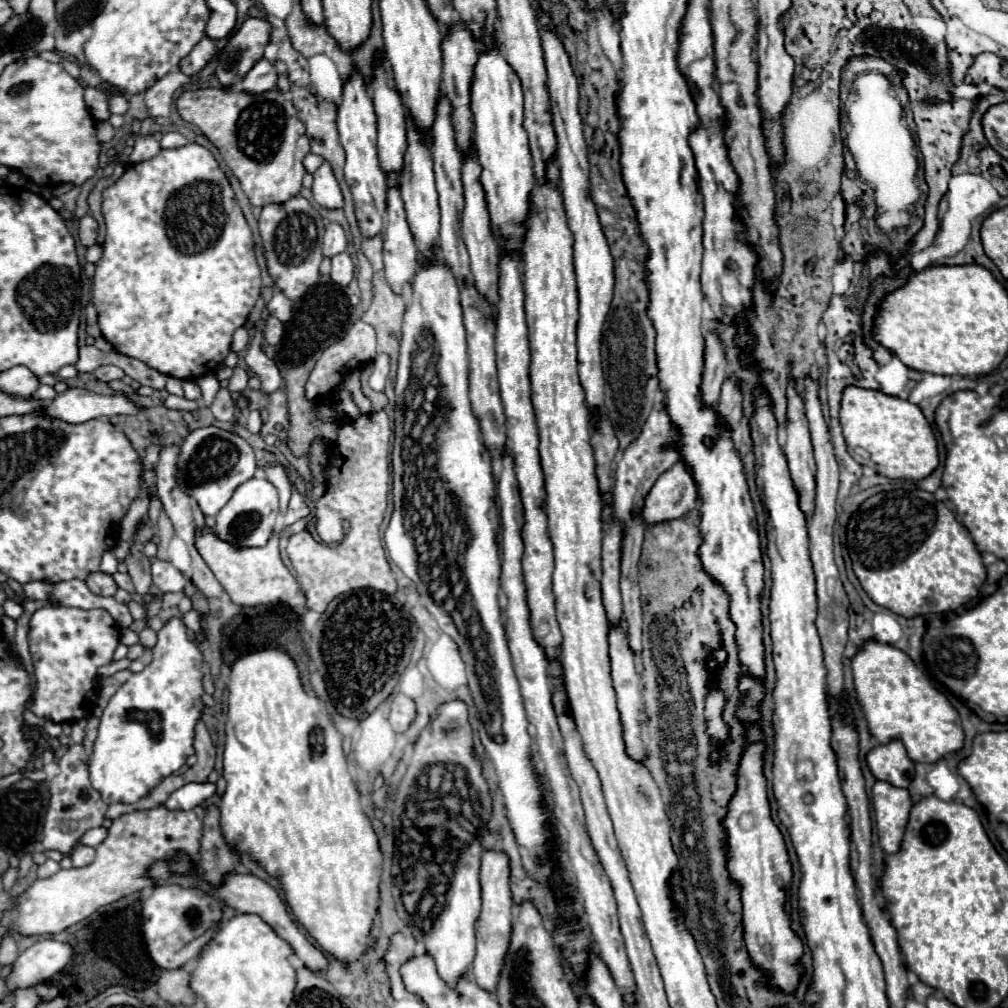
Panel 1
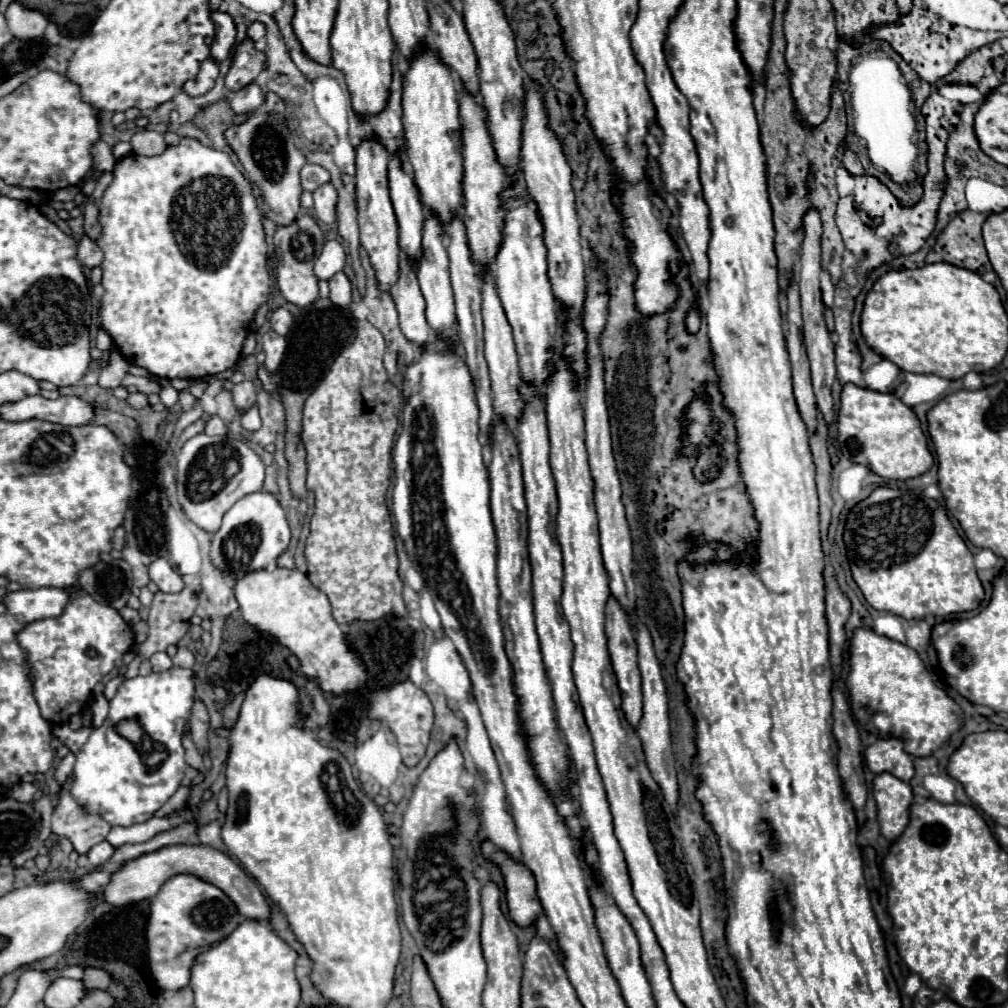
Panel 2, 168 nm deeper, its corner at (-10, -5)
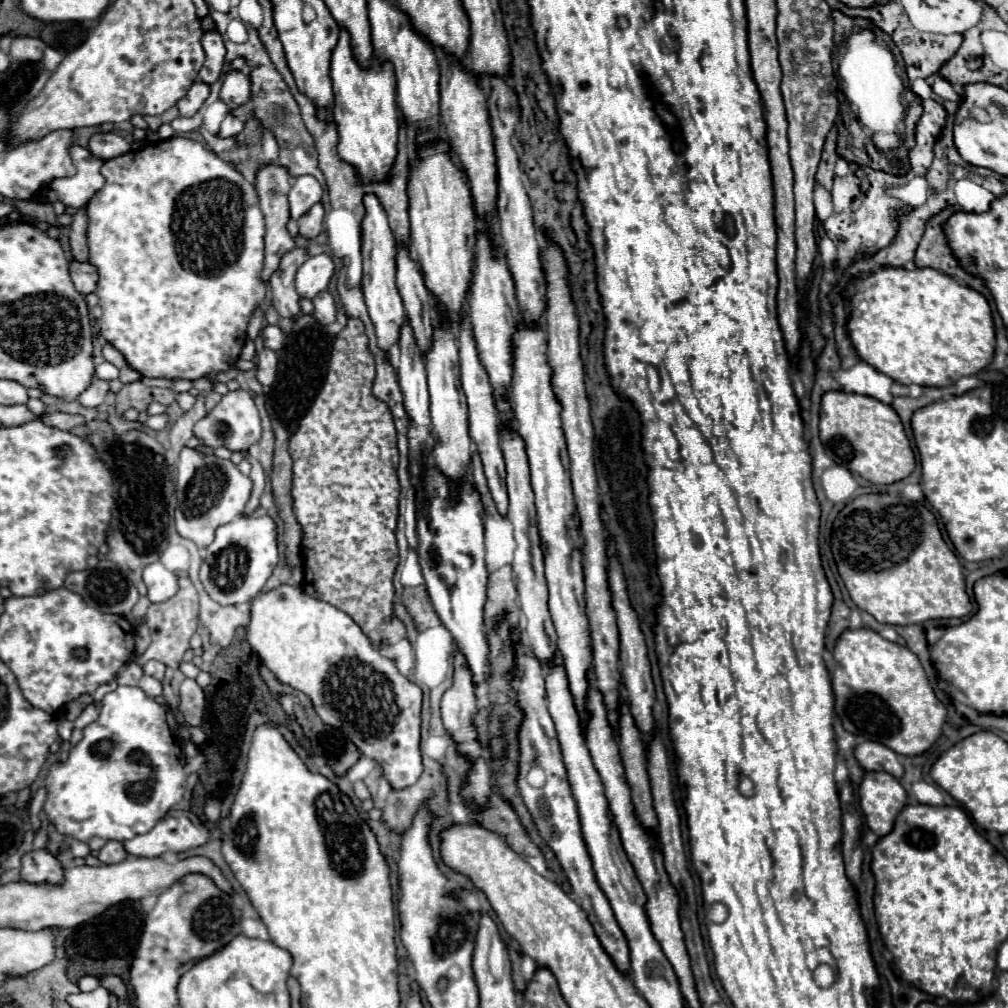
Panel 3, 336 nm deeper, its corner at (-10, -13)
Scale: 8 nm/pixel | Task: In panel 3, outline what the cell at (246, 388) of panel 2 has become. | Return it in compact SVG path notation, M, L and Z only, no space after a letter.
M234 390L222 396L222 400L194 426L194 436L208 448L228 448L230 452L246 454L250 446L254 446L262 436L258 408L252 400L252 394L246 390Z

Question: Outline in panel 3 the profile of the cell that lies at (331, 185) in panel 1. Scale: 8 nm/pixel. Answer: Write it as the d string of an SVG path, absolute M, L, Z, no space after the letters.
M314 204L304 216L298 218L298 230L300 230L300 236L304 238L316 238L320 232L322 232L322 222L324 222L324 208L322 204Z

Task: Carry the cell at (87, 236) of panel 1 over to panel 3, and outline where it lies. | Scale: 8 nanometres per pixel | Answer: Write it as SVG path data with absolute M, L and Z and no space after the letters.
M70 262L70 276L72 282L76 286L76 290L86 296L90 292L96 290L96 282L98 282L98 272L92 264L80 264L80 262Z

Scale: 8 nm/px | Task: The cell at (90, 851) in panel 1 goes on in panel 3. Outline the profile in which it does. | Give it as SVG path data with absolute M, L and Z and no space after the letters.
M110 840L110 842L106 842L106 846L98 852L98 858L100 858L104 864L118 864L118 862L122 862L122 860L128 858L128 852L124 850L122 842Z

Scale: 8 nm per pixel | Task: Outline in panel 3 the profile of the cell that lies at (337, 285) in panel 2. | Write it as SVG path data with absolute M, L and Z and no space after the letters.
M320 292L318 296L312 298L314 304L314 312L312 316L316 318L316 322L320 326L328 326L332 322L336 322L336 308L334 308L334 298L328 292Z

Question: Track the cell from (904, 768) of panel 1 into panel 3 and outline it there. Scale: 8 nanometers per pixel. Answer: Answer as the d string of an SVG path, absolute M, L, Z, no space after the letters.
M866 740L854 748L854 756L864 770L884 770L896 778L904 774L904 768L898 760L898 754L884 744Z

